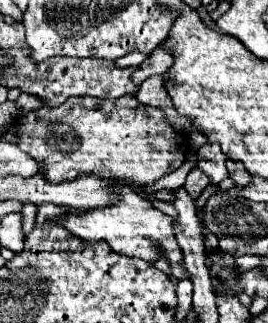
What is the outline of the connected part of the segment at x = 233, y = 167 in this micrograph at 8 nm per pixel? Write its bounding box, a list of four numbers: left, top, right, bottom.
[227,161,251,189]

